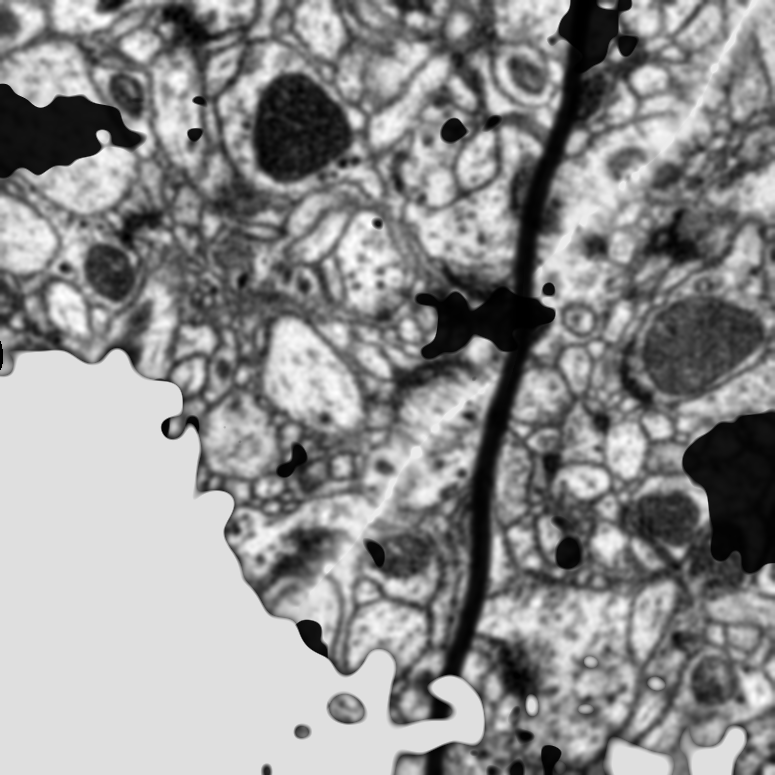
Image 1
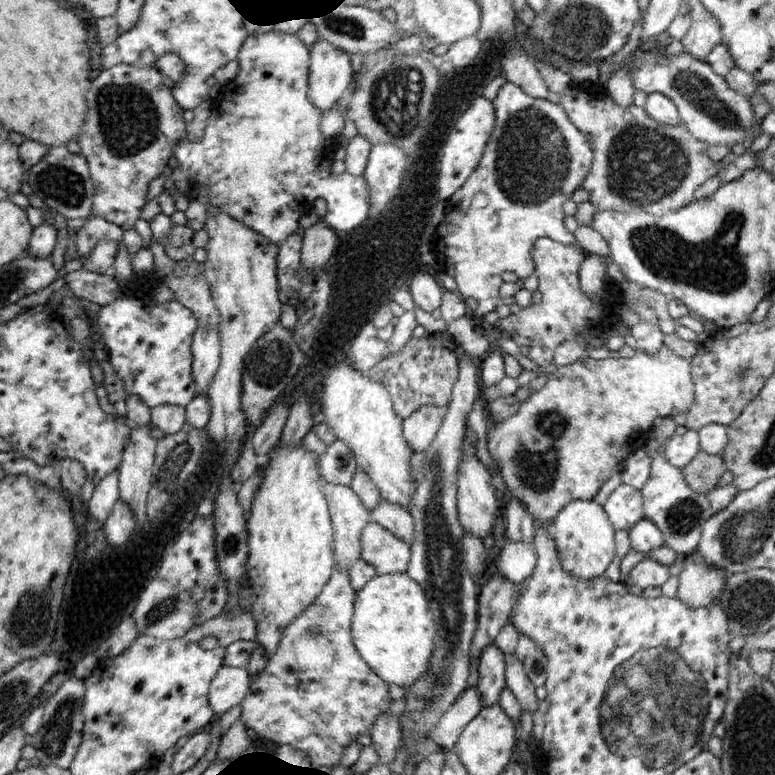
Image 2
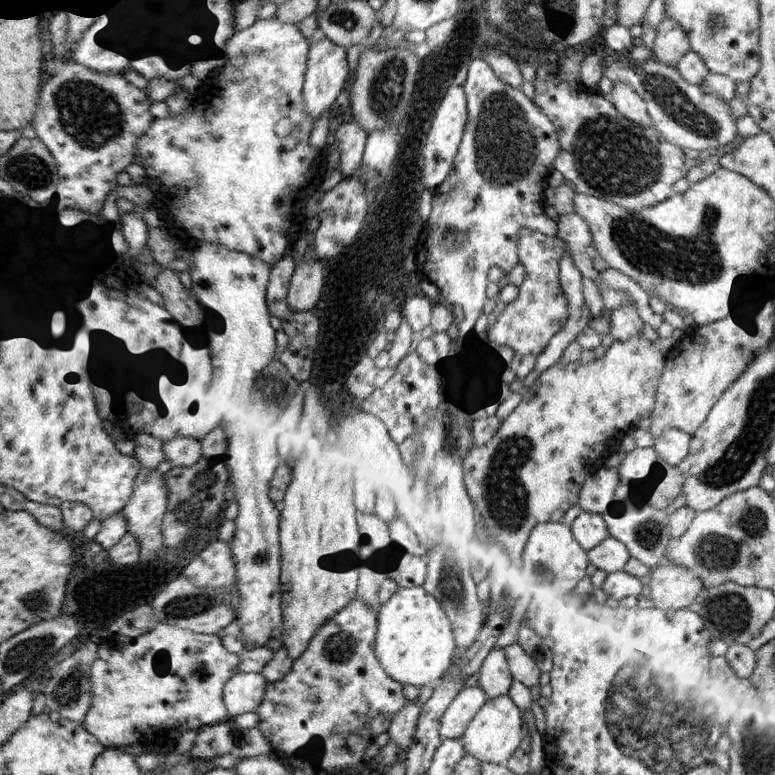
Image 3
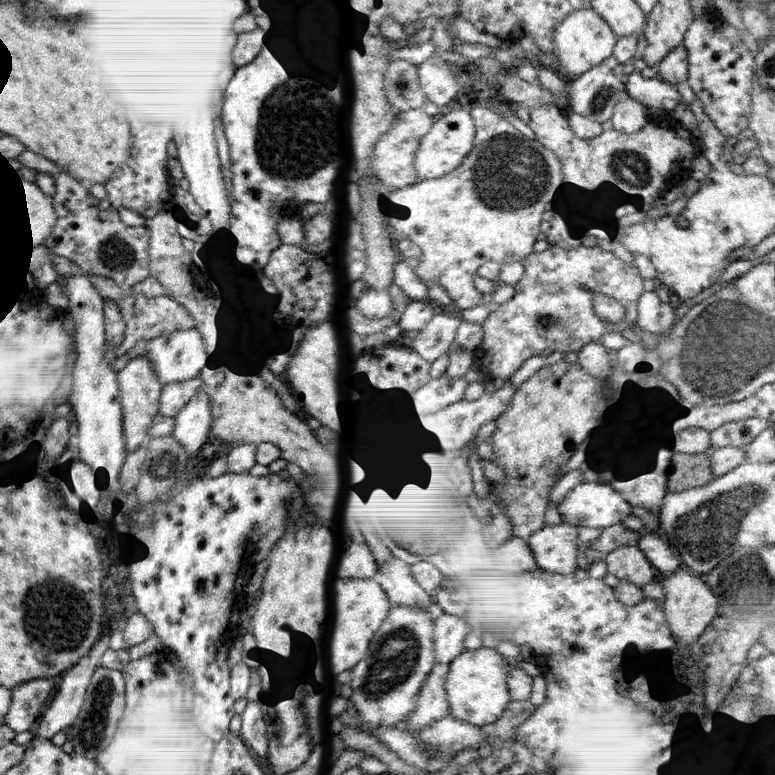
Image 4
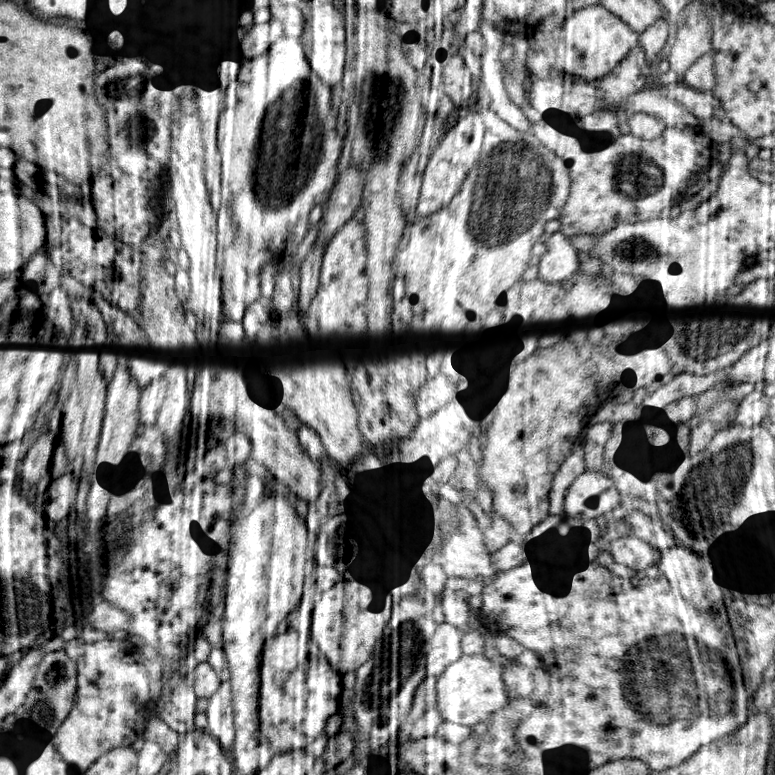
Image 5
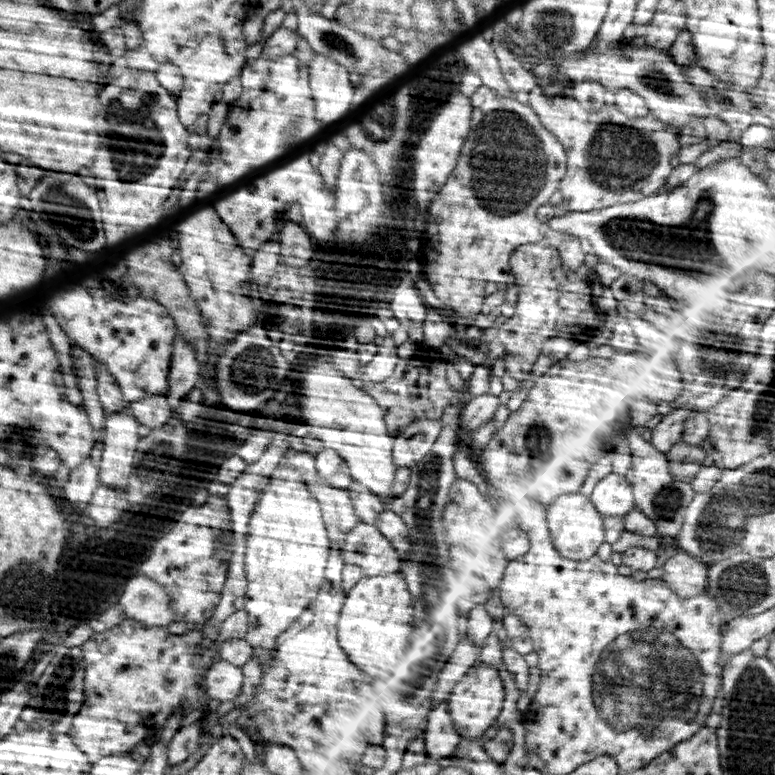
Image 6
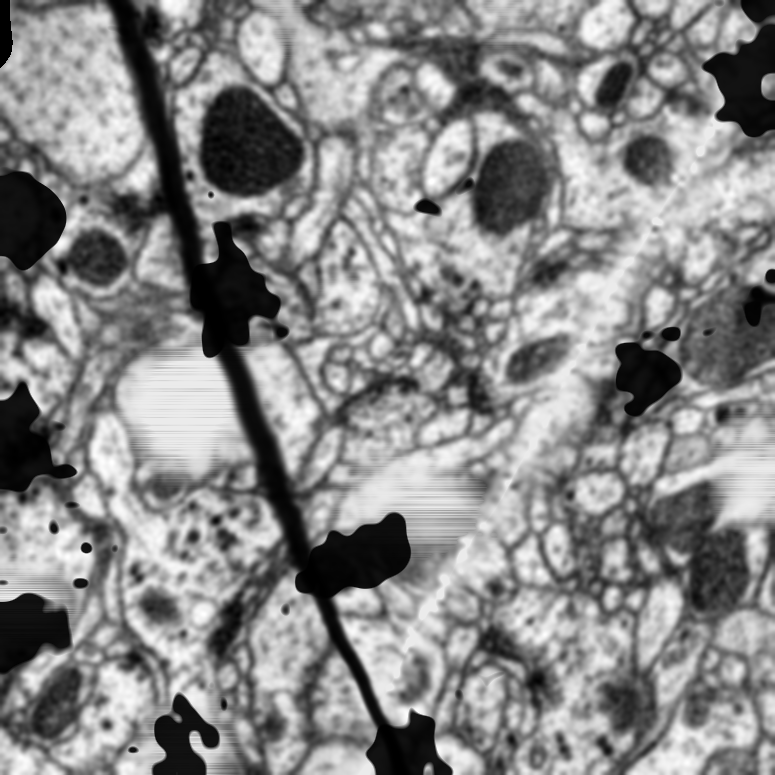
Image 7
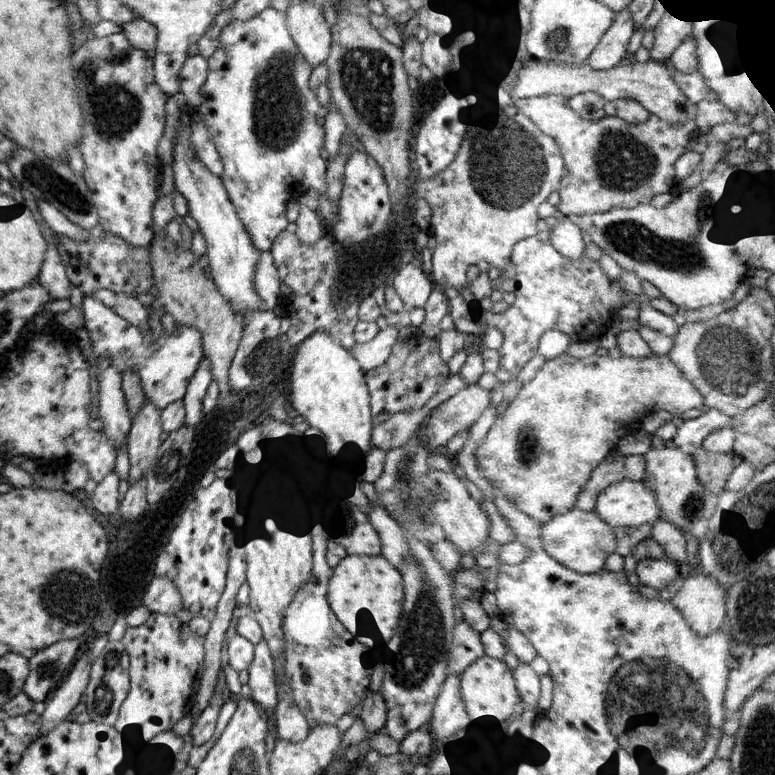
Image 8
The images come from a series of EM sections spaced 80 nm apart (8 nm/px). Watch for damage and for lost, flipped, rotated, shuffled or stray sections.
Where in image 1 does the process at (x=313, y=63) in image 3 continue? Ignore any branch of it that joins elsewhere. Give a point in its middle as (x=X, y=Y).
(x=317, y=20)

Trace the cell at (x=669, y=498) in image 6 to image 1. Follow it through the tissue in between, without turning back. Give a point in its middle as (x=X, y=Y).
(x=626, y=445)

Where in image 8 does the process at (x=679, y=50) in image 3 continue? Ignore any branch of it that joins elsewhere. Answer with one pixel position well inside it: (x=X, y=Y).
(x=676, y=25)

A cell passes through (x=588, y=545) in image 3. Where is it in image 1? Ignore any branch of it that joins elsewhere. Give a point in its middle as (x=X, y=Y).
(x=587, y=482)

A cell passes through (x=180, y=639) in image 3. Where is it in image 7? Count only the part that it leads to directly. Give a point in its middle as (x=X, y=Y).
(x=123, y=706)

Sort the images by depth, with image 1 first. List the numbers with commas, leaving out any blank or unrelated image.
1, 7, 4, 5, 8, 6, 2, 3

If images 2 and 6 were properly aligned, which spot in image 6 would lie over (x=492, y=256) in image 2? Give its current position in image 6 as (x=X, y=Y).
(x=476, y=270)

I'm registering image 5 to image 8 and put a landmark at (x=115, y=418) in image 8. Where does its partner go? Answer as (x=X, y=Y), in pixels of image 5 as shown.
(x=85, y=408)

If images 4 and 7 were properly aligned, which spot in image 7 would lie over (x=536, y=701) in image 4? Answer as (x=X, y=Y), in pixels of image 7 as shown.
(x=525, y=727)

